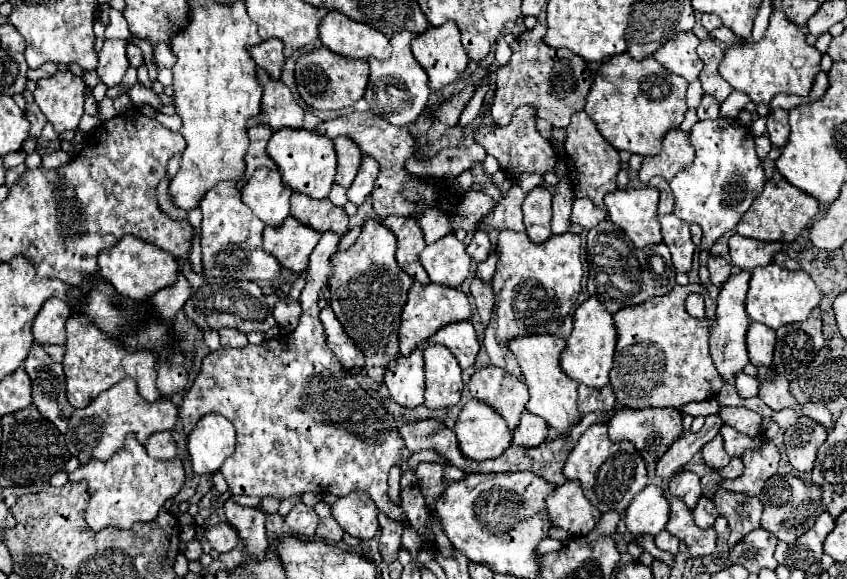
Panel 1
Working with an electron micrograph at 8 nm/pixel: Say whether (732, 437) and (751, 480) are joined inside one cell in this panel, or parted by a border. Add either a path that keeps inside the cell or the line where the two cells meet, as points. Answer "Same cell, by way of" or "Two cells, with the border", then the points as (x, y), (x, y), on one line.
Two cells, with the border (741, 457), (743, 456), (743, 454), (745, 454), (745, 452), (760, 450), (761, 446), (763, 445), (763, 437)

